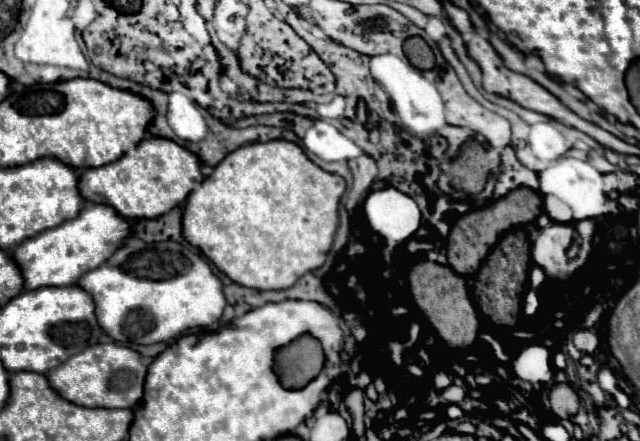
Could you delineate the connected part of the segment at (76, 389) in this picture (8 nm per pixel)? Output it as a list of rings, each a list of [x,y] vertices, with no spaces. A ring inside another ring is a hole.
[[[98,343],[86,347],[82,353],[72,355],[60,367],[46,373],[50,387],[70,403],[80,407],[108,407],[108,409],[132,409],[142,399],[146,377],[146,365],[142,357],[116,343]]]

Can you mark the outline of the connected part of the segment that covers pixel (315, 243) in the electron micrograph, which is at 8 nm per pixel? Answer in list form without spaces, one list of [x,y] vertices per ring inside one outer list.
[[[250,143],[228,153],[204,183],[188,195],[182,213],[182,235],[234,283],[258,291],[288,289],[304,273],[324,263],[338,229],[338,201],[344,189],[342,177],[314,165],[296,143]]]

